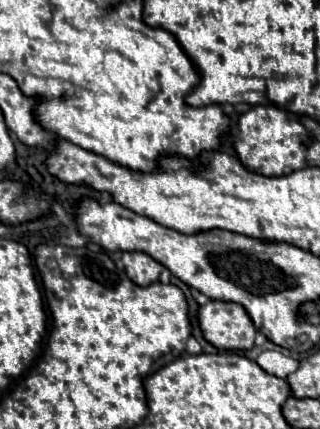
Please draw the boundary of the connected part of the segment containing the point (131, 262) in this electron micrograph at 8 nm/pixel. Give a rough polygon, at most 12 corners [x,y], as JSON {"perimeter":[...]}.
{"perimeter":[[123,252],[137,286],[159,280],[163,266],[145,252]]}

